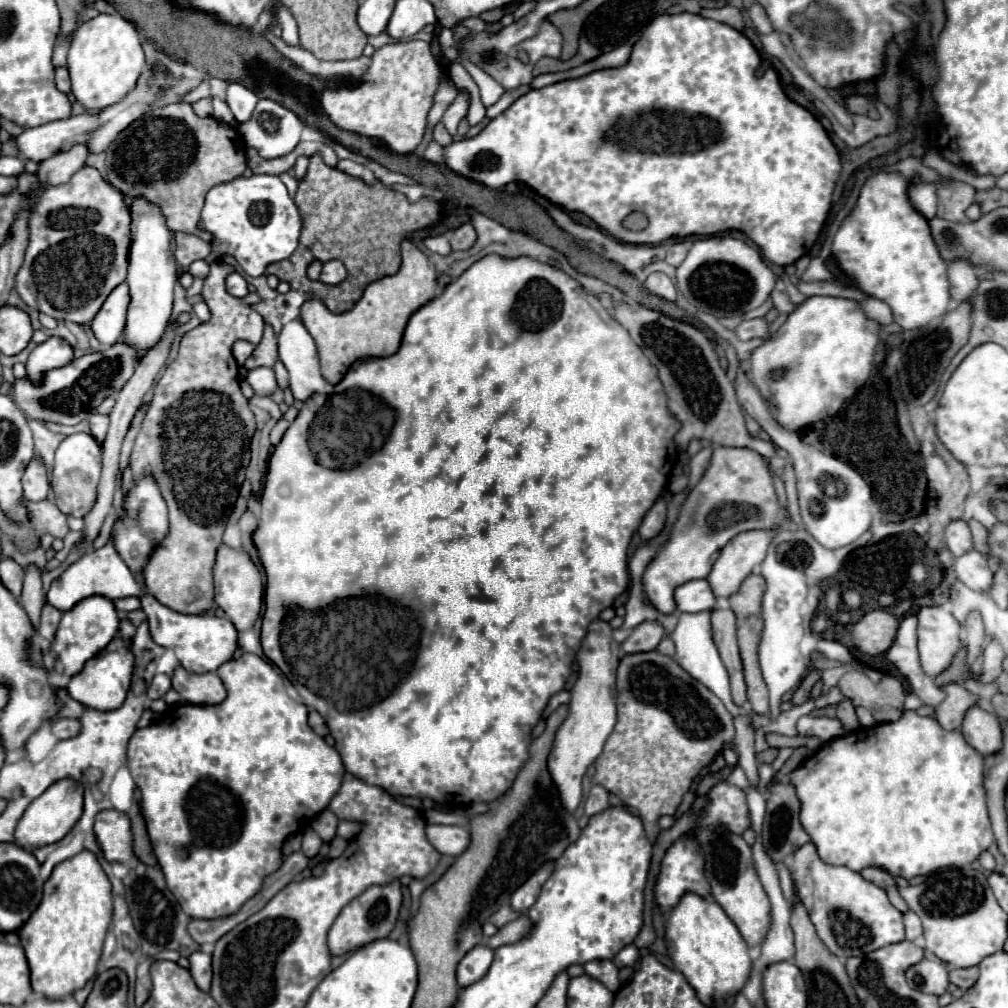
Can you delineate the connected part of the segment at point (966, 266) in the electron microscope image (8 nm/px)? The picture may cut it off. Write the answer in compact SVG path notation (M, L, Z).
M955 258L953 262L949 262L949 282L951 282L951 298L961 302L961 300L971 300L975 298L975 290L977 290L977 274L975 268L971 266L969 260L965 258Z

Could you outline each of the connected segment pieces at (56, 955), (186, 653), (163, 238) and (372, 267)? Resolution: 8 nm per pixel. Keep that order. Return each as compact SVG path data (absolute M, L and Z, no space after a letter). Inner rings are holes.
M83 850L55 866L45 882L41 904L19 928L19 940L31 970L31 988L47 1000L63 1000L85 988L95 976L103 942L111 924L111 884L95 854Z
M145 594L141 598L141 604L143 604L143 612L147 614L151 638L159 646L171 648L187 672L193 674L217 672L217 668L227 660L231 660L233 652L237 650L237 630L227 618L209 616L209 614L181 614L157 602L151 594Z
M143 198L133 200L131 232L133 232L133 242L129 250L129 274L125 280L131 292L131 302L127 310L127 324L119 342L135 348L137 358L143 358L163 338L165 328L171 320L173 288L177 280L177 266L173 256L175 242L173 242L173 232L167 230L163 222L163 214L159 206L151 206L151 202Z
M319 154L309 158L307 174L299 180L295 204L303 220L299 246L295 254L291 254L291 258L267 266L265 274L267 276L275 274L279 280L287 282L293 290L311 294L335 314L351 310L361 298L367 284L375 282L377 278L391 276L399 270L401 264L399 244L407 234L433 226L441 220L439 200L423 196L421 200L411 204L407 196L387 188L379 180L367 184L355 176L349 176L337 168L327 166ZM333 258L345 264L347 268L345 282L341 282L339 286L327 286L307 276L307 268L311 262L315 260L327 262Z

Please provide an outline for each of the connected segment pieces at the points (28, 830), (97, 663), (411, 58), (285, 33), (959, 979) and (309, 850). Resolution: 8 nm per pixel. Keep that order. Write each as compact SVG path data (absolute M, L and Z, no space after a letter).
M59 780L53 786L49 786L39 798L35 798L25 814L21 816L17 828L15 828L15 842L23 848L35 850L47 844L55 844L63 840L63 836L75 826L79 820L79 814L83 814L83 788L81 784L73 780Z
M115 638L103 652L99 652L95 658L91 658L85 664L85 670L81 674L71 678L67 692L73 700L81 702L85 708L99 710L99 712L117 710L125 702L131 682L131 670L133 670L133 654L121 638Z
M423 40L385 44L371 56L371 66L359 86L323 88L321 104L333 124L347 132L379 138L397 154L411 154L427 130L427 114L437 88L447 80L441 62L433 56L431 44Z
M277 6L277 20L281 24L281 38L289 44L289 46L297 46L299 38L297 38L297 22L291 16L291 12L285 6Z
M975 966L971 968L953 968L949 970L949 978L953 984L957 984L961 990L969 990L977 982L979 970Z
M311 828L303 832L303 848L301 848L301 852L303 852L307 858L317 856L317 852L319 852L321 844L323 844L323 842L321 842L321 838L319 838Z

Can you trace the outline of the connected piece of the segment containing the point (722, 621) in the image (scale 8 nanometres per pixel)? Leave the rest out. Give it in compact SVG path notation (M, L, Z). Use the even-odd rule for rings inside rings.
M713 610L711 612L711 630L713 630L713 642L721 654L721 660L729 672L731 678L731 696L737 706L743 706L745 696L745 680L743 680L743 666L739 658L737 648L737 636L735 636L735 614L733 610Z

